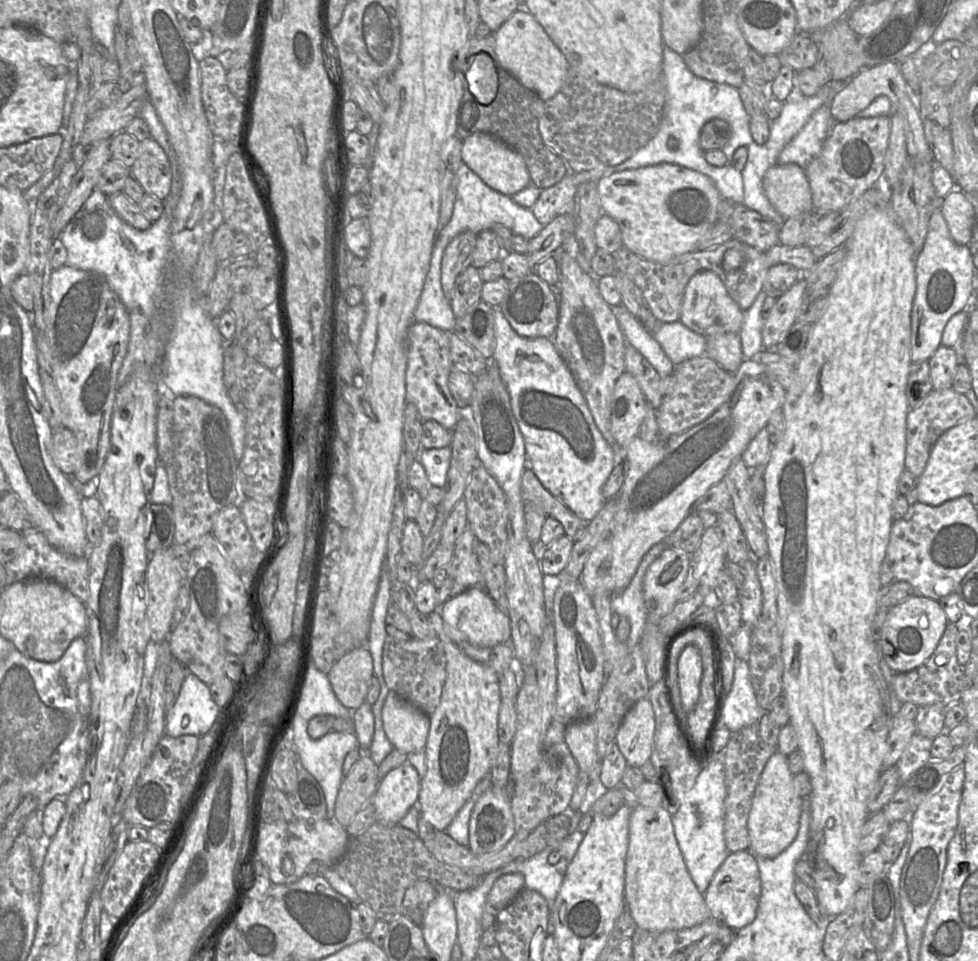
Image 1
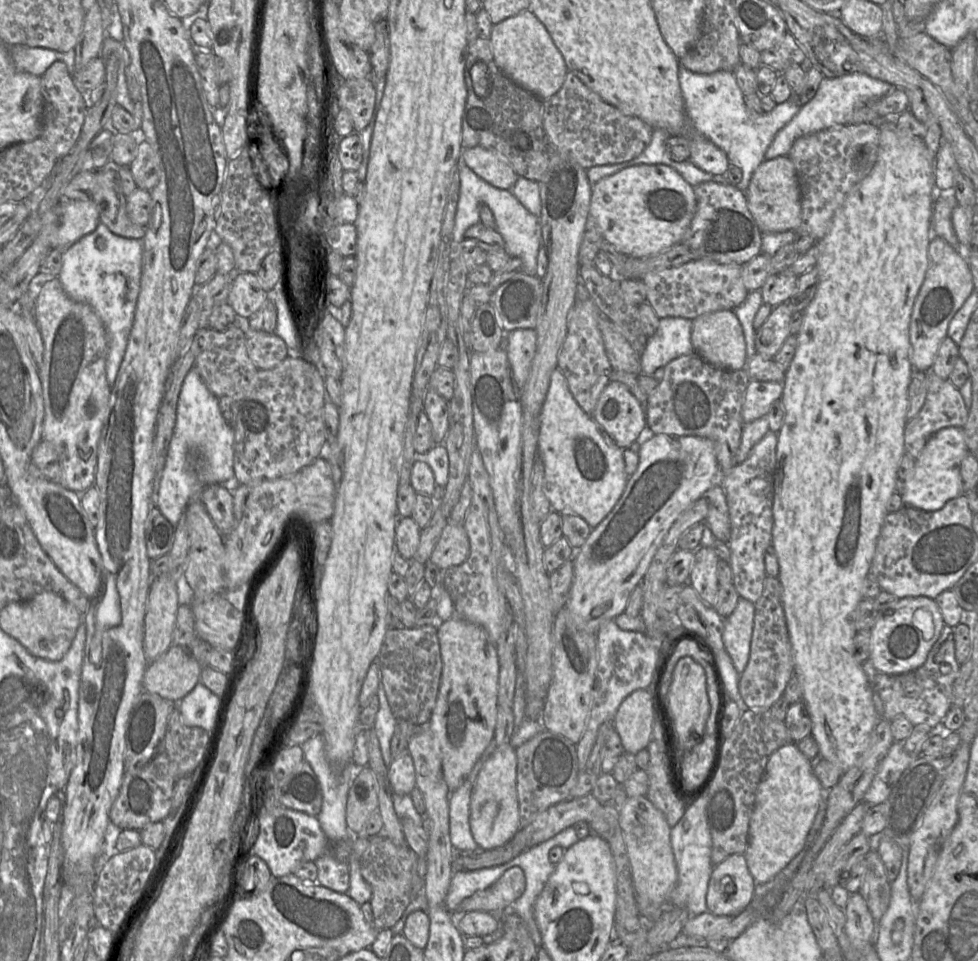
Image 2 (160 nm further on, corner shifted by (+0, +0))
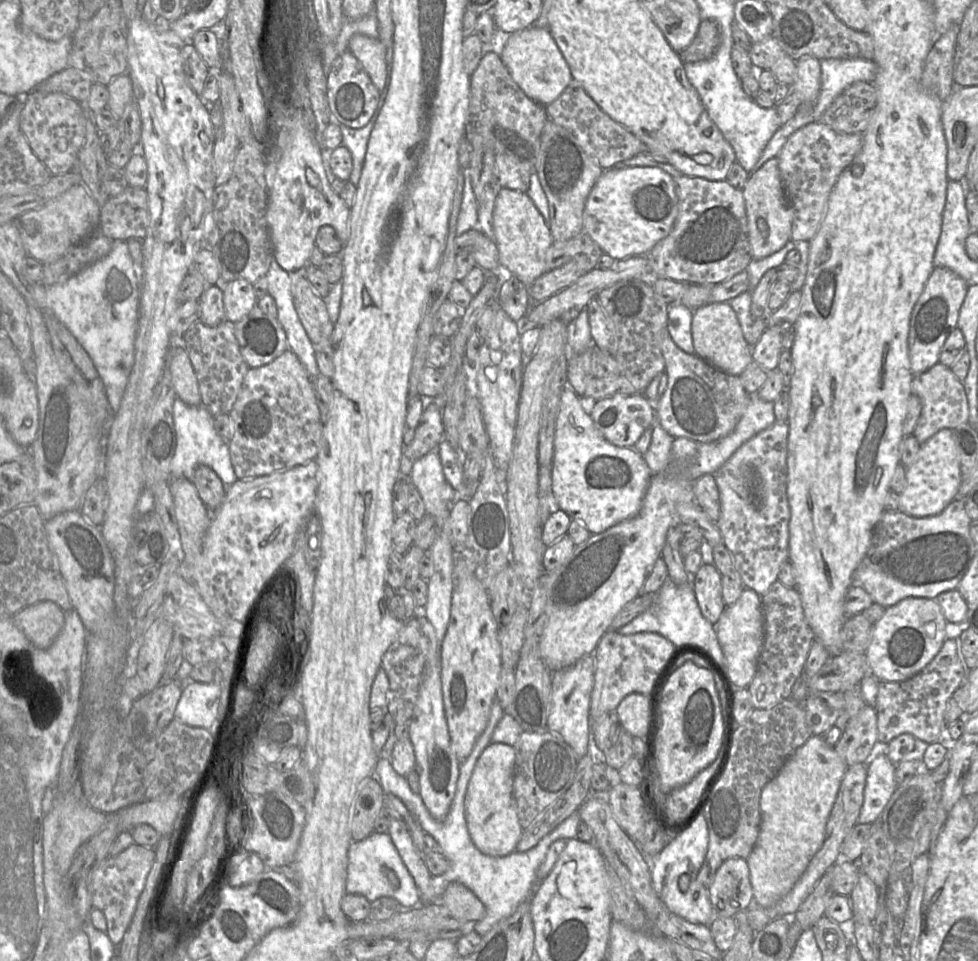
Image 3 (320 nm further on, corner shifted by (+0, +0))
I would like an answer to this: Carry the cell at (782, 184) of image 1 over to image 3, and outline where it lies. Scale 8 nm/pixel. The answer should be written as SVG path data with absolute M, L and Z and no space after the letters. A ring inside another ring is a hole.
M773 157L751 173L743 188L752 258L762 259L783 248L791 238L793 212L785 196L778 158Z

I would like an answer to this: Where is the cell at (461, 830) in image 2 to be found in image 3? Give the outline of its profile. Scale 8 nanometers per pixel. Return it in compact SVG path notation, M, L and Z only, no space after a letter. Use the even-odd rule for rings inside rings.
M495 700L491 705L489 719L484 731L477 738L469 756L461 761L455 795L450 810L442 821L437 821L430 815L421 796L412 792L406 778L395 772L389 757L379 756L374 769L374 774L384 793L395 795L401 799L410 813L419 821L424 832L433 836L439 846L438 849L449 861L450 866L446 873L440 876L432 876L431 878L431 885L436 899L440 899L449 883L460 882L468 887L484 904L486 914L474 924L474 930L480 936L485 935L501 919L512 915L522 902L528 899L531 900L538 883L537 870L543 862L549 846L558 839L568 840L576 838L577 829L581 822L578 813L575 812L553 831L544 836L535 847L525 852L514 851L506 856L494 857L485 855L473 844L465 818L466 790L476 761L482 751L491 743L493 731L503 714L504 710Z

